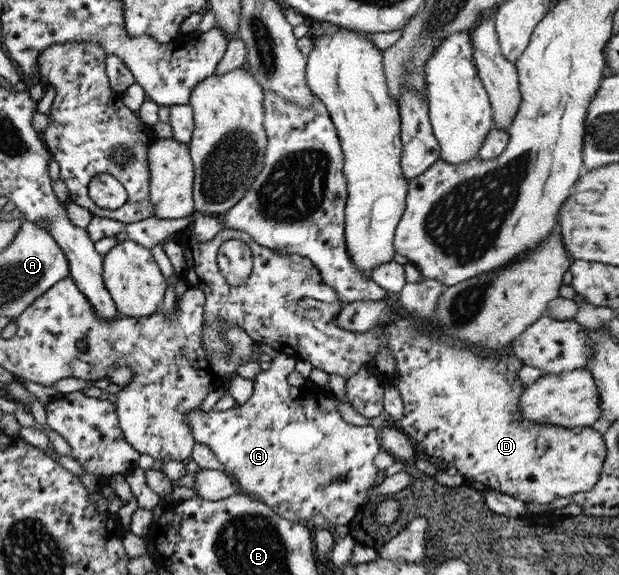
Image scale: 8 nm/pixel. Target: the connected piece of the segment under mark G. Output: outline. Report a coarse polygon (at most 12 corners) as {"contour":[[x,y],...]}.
{"contour":[[278,353],[250,400],[187,413],[243,493],[347,525],[378,484],[370,423],[289,385]]}

